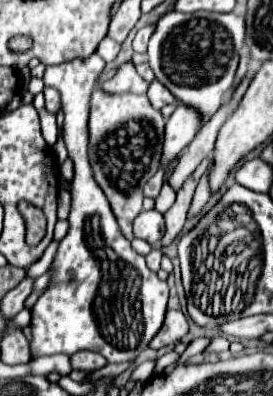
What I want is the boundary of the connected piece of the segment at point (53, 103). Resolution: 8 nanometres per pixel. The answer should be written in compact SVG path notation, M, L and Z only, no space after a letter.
M44 88L44 96L46 96L46 110L50 112L50 114L58 114L60 112L60 96L58 96L58 92L54 90L54 88Z

